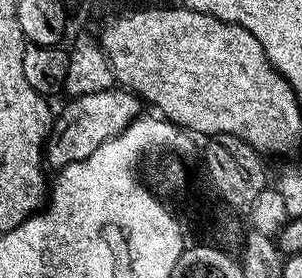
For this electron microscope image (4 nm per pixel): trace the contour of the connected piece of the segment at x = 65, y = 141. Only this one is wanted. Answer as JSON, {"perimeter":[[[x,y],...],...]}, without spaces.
{"perimeter":[[[114,87],[107,91],[95,91],[95,95],[74,97],[66,100],[66,102],[66,105],[61,109],[61,113],[59,109],[59,112],[54,116],[53,126],[49,129],[49,137],[45,140],[45,164],[53,171],[66,169],[71,163],[85,161],[95,150],[103,147],[103,143],[107,143],[107,139],[115,139],[115,135],[119,135],[143,113],[141,98],[120,87]]]}

